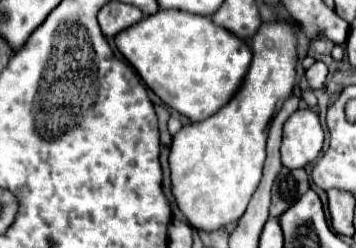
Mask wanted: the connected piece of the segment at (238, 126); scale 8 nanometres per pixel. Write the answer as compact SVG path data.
M276 18L250 38L254 52L238 94L214 116L184 126L170 146L170 180L176 206L192 228L216 232L236 222L258 188L266 160L268 126L296 88L296 26Z

